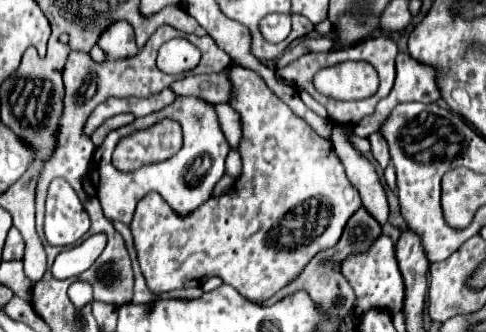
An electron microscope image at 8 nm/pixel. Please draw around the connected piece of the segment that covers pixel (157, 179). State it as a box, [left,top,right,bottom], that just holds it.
[89,96,229,224]

